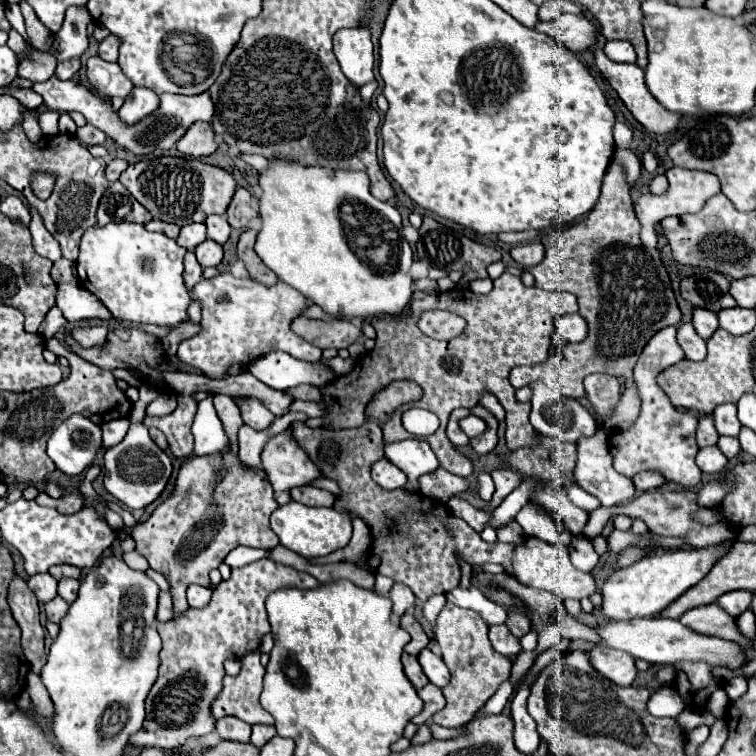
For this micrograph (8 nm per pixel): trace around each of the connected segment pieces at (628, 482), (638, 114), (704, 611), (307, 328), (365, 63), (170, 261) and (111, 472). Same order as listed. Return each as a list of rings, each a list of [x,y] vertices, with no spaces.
[[[597,430],[593,436],[589,438],[581,438],[579,440],[579,456],[577,456],[577,466],[575,466],[575,472],[573,472],[577,484],[599,498],[601,506],[615,506],[615,504],[623,504],[623,502],[629,502],[635,498],[637,490],[635,490],[635,484],[631,478],[627,476],[621,476],[619,472],[615,472],[613,464],[611,464],[611,456],[609,456],[609,446],[607,446],[607,434],[605,430]]]
[[[593,48],[593,56],[595,56],[595,64],[597,68],[601,70],[601,74],[607,78],[607,82],[611,84],[611,88],[619,94],[619,98],[623,100],[623,104],[629,108],[629,112],[635,116],[637,122],[641,122],[649,132],[653,134],[667,134],[671,132],[677,122],[679,122],[679,114],[675,112],[669,112],[667,108],[663,108],[655,98],[653,94],[649,92],[647,84],[645,84],[645,72],[637,66],[637,64],[617,64],[617,62],[611,62],[603,50],[599,48]]]
[[[709,604],[709,606],[699,606],[693,608],[689,612],[685,612],[679,622],[687,628],[695,628],[695,632],[701,634],[715,634],[715,636],[723,636],[727,640],[737,642],[741,648],[751,648],[753,640],[745,638],[739,628],[737,628],[737,620],[733,616],[729,616],[719,604]]]
[[[297,318],[293,322],[293,330],[299,332],[301,338],[317,344],[319,348],[349,348],[357,338],[363,336],[361,326],[349,320],[311,320],[311,318]]]
[[[367,24],[339,30],[333,36],[333,52],[343,74],[355,84],[363,86],[373,80],[373,44]]]
[[[111,222],[105,226],[87,228],[81,236],[77,276],[83,288],[95,294],[113,314],[113,318],[167,326],[169,334],[165,336],[165,352],[175,356],[181,340],[201,332],[201,324],[193,324],[187,316],[191,296],[183,282],[185,252],[187,250],[175,240],[149,232],[141,224]]]
[[[139,412],[131,414],[131,428],[127,432],[127,436],[123,438],[121,444],[109,448],[105,452],[105,478],[103,484],[105,488],[125,506],[133,508],[133,510],[141,510],[145,506],[149,506],[151,502],[155,502],[161,492],[165,490],[171,472],[173,472],[173,464],[171,458],[151,440],[147,428],[139,422],[143,418],[143,412],[139,416]]]

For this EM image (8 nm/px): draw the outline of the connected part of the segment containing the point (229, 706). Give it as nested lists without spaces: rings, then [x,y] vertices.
[[[247,652],[239,662],[239,674],[223,678],[223,688],[211,704],[213,720],[219,720],[223,716],[235,716],[251,726],[273,724],[273,716],[259,704],[265,674],[265,668],[259,662],[259,652]]]

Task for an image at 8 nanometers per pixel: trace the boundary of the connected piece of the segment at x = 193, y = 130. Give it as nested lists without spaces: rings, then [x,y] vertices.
[[[195,122],[185,136],[177,142],[177,150],[181,154],[193,156],[193,158],[201,158],[201,156],[209,156],[217,150],[215,138],[213,138],[213,128],[209,122]]]

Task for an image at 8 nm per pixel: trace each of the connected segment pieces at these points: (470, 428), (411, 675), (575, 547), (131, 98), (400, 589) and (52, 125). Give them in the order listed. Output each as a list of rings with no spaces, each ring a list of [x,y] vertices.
[[[469,414],[469,416],[463,418],[463,420],[459,420],[459,426],[461,426],[461,430],[463,430],[469,438],[475,438],[475,436],[479,436],[479,434],[485,430],[485,422],[483,422],[481,418],[473,416],[473,414]]]
[[[405,652],[403,658],[401,658],[401,662],[403,662],[403,672],[405,672],[407,680],[409,680],[417,690],[429,684],[427,676],[425,676],[423,670],[421,670],[421,664],[417,662],[417,656],[411,656],[411,654]]]
[[[573,536],[571,542],[569,542],[569,556],[571,556],[571,564],[577,568],[577,570],[583,570],[583,572],[591,572],[595,566],[597,566],[597,552],[593,550],[591,542],[583,536]]]
[[[133,88],[133,92],[125,98],[125,104],[119,110],[119,116],[123,118],[123,122],[133,124],[145,116],[149,116],[149,112],[153,112],[159,104],[159,98],[153,90],[149,88]]]
[[[395,584],[391,590],[391,602],[393,602],[393,618],[401,618],[409,608],[415,606],[417,598],[405,584]]]
[[[52,110],[38,113],[38,120],[40,126],[41,127],[49,126],[49,136],[57,136],[57,134],[60,134],[58,128],[59,117],[60,113]]]

